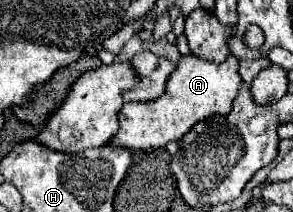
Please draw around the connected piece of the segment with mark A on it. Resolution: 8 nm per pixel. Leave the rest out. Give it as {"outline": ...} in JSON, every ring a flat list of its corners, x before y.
{"outline":[[193,55,181,57,177,69,167,79,165,93,161,97,153,101,131,101,119,109,119,131,111,137,109,145,131,151,159,149,169,141,181,139,197,121,215,113,229,113,229,107,241,85,237,69,239,59,233,55,221,65,197,59]]}

